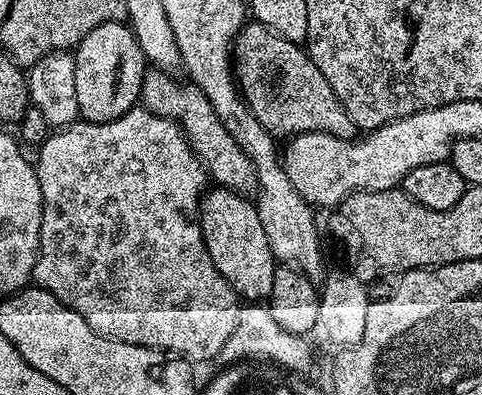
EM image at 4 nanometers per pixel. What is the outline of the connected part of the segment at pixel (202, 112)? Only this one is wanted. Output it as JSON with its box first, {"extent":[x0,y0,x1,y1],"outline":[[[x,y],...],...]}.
{"extent":[140,71,257,198],"outline":[[[145,71],[144,85],[140,91],[143,107],[147,108],[149,112],[179,124],[193,154],[204,165],[205,173],[211,179],[213,176],[219,187],[229,188],[231,192],[237,192],[239,196],[245,198],[251,197],[257,191],[256,171],[248,155],[236,145],[230,130],[226,130],[226,126],[222,126],[218,114],[214,114],[214,106],[210,106],[210,102],[206,98],[206,94],[202,94],[202,90],[198,90],[195,86],[189,86],[187,83],[179,84],[178,81],[172,79],[176,78],[166,72]]]}

